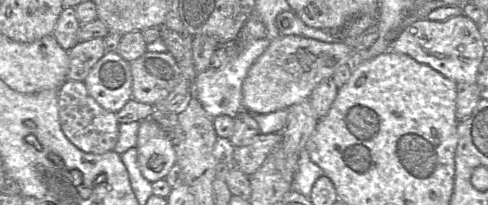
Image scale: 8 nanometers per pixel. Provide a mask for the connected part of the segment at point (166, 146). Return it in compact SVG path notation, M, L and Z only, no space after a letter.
M151 118L141 121L136 148L141 174L151 183L165 179L176 164L176 154L168 135Z

